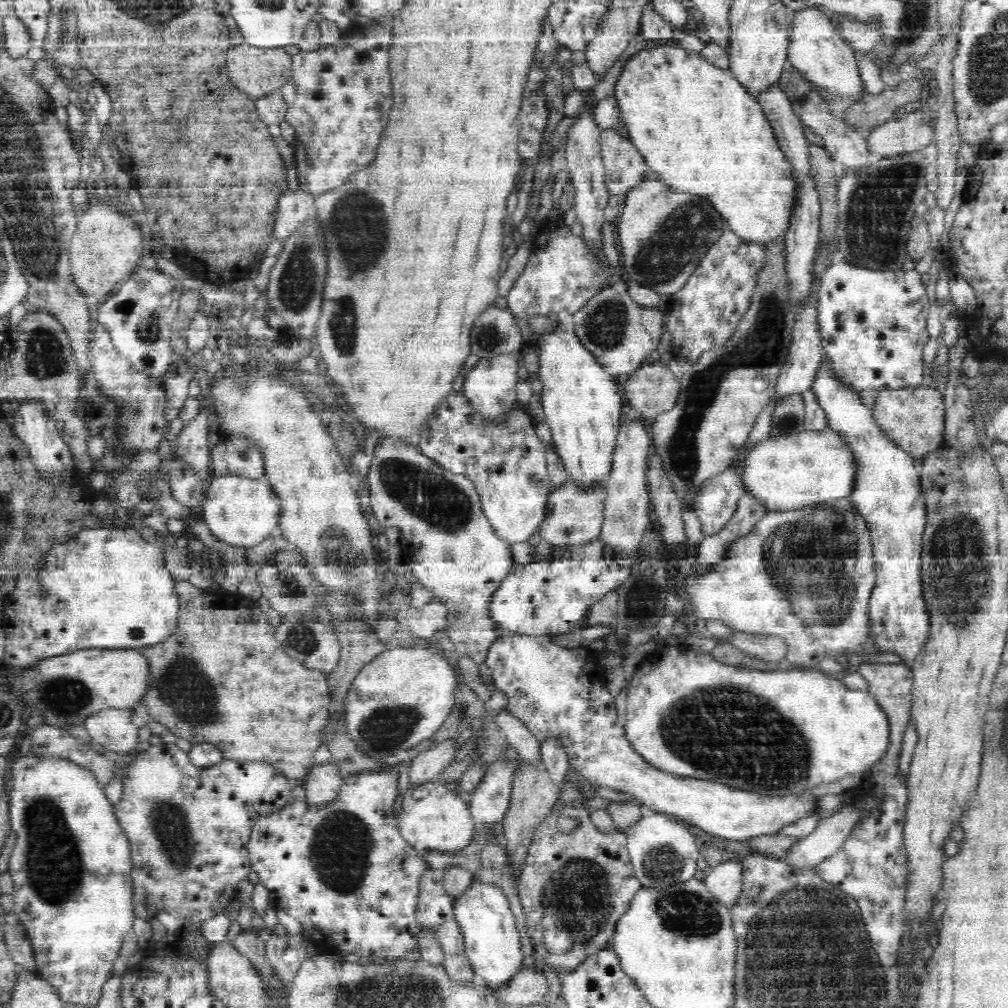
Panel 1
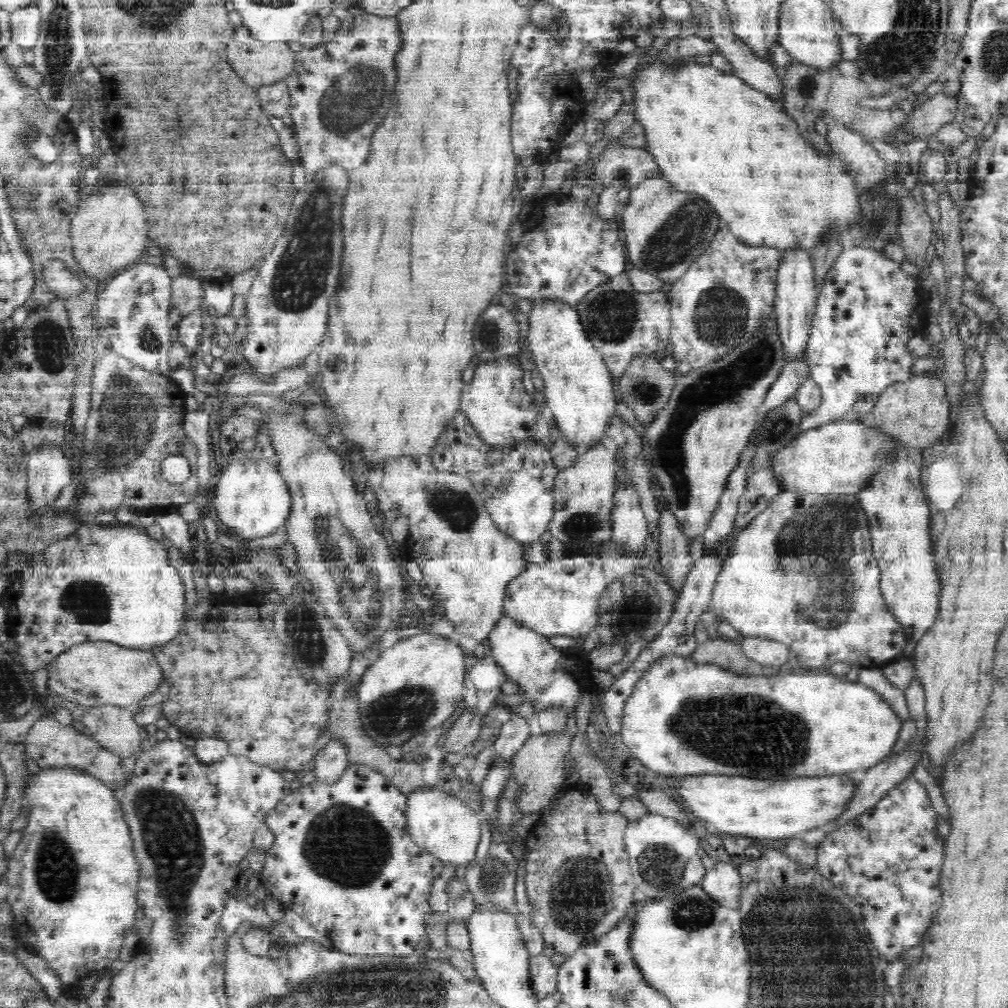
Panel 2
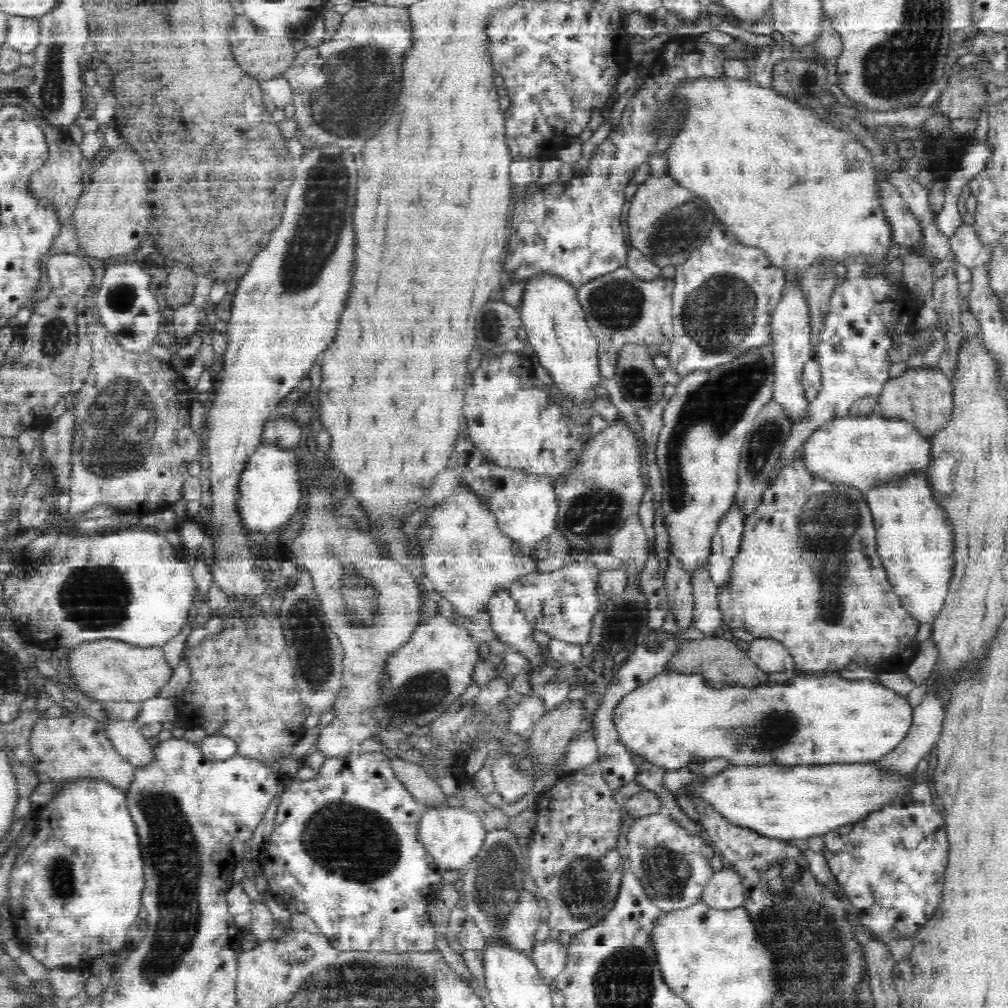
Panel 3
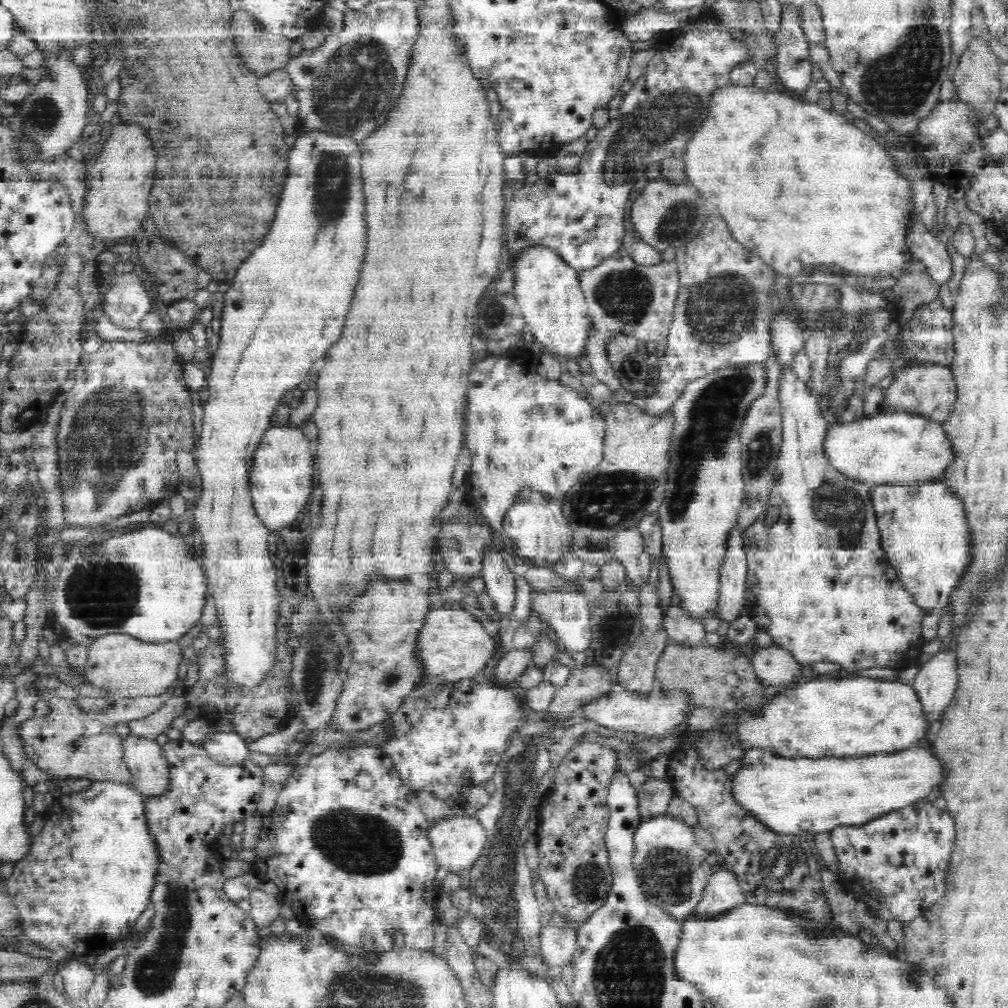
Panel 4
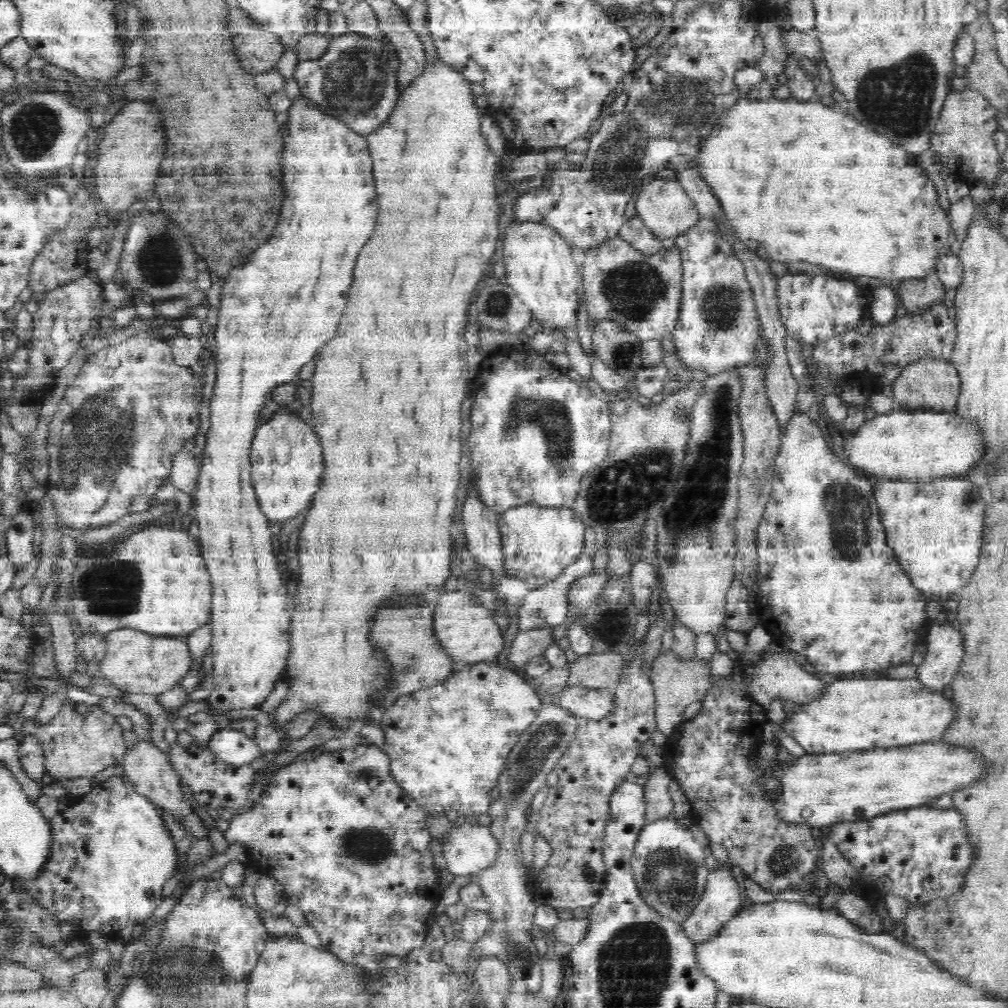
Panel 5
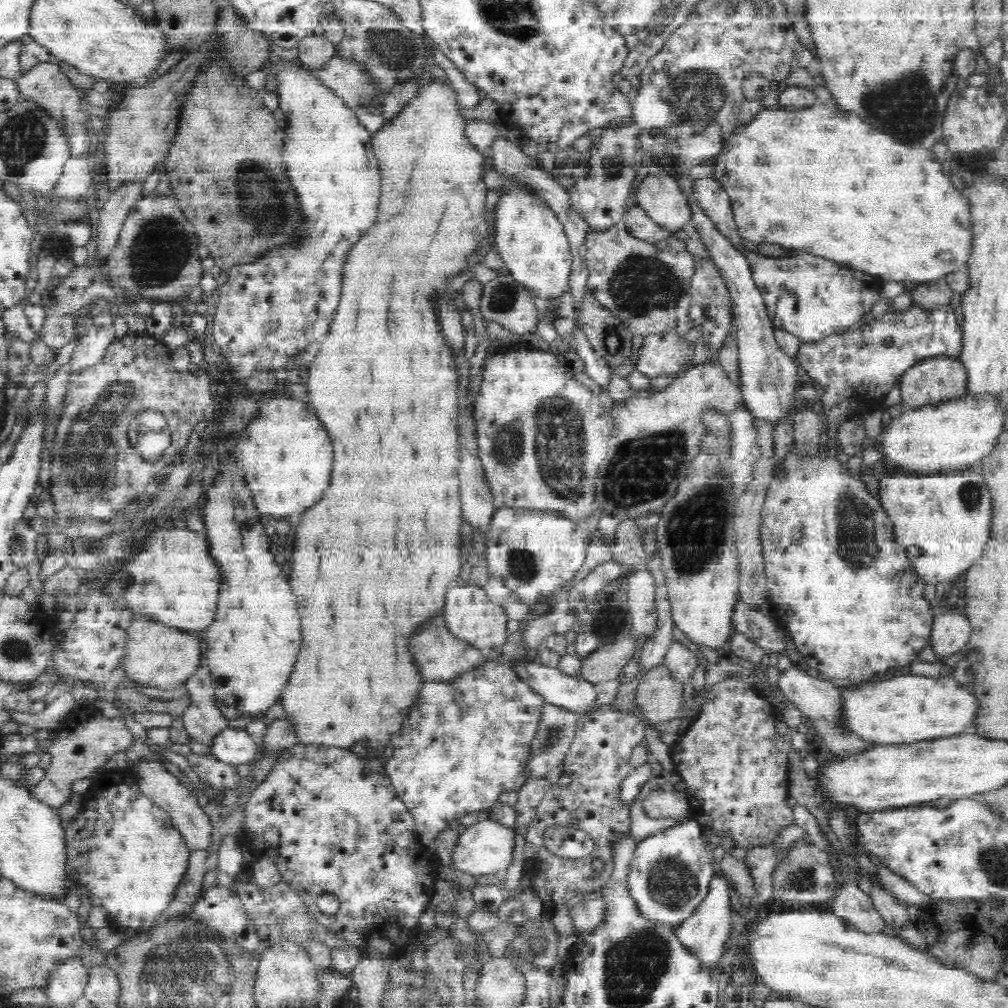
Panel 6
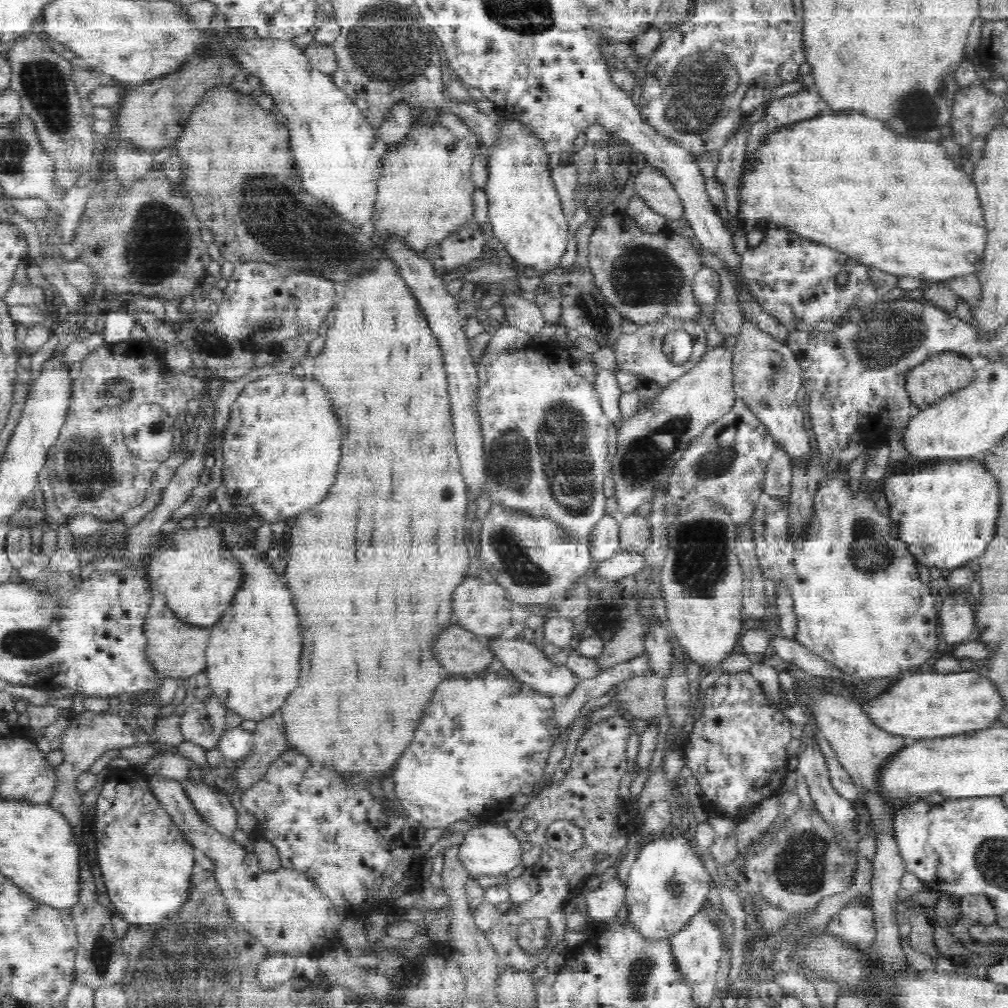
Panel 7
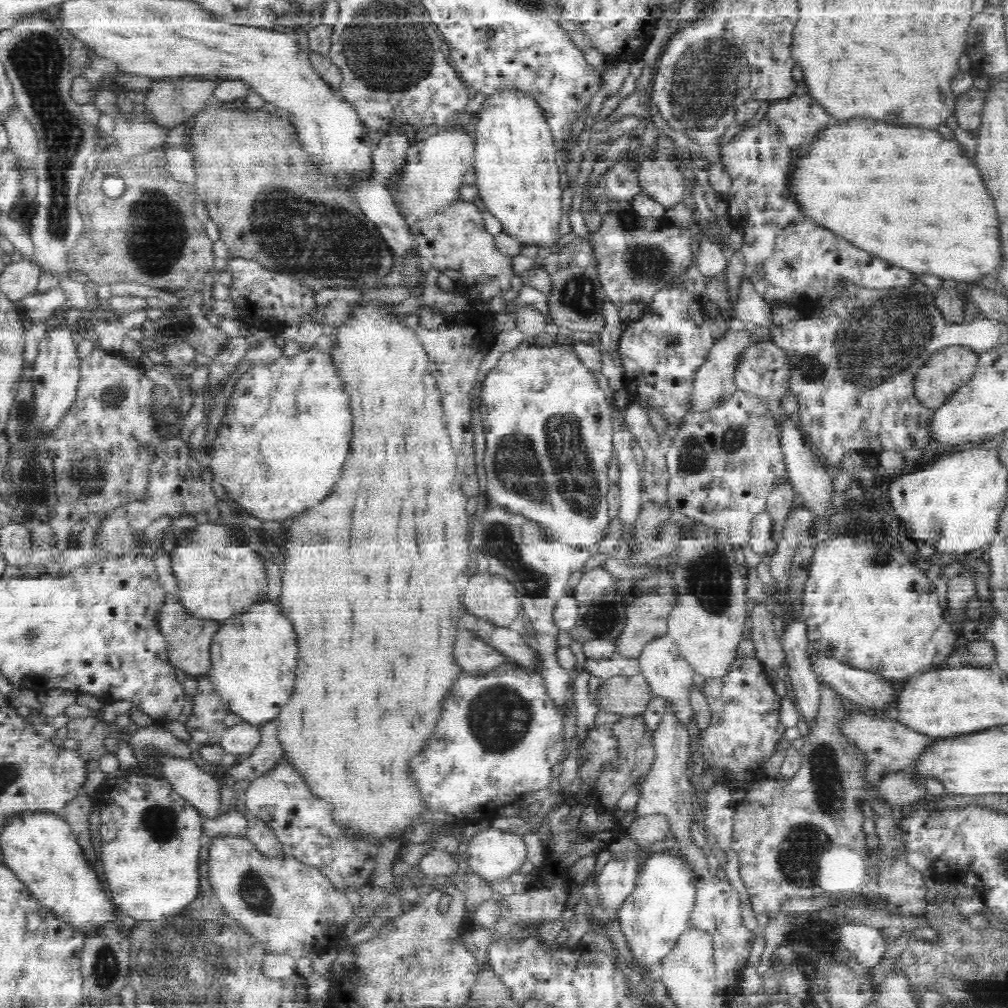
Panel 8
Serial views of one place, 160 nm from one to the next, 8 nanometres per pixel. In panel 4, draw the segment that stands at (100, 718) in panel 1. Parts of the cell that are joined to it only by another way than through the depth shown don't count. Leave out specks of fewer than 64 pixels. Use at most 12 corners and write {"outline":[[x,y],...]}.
{"outline":[[130,734],[123,761],[145,798],[166,796],[169,762],[156,739]]}

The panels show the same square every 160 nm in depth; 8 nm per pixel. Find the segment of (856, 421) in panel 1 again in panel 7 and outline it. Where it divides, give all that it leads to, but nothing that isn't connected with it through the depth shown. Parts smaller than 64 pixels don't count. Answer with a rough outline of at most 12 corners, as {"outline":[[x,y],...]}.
{"outline":[[981,457],[890,475],[900,541],[943,571],[994,540],[999,479]]}

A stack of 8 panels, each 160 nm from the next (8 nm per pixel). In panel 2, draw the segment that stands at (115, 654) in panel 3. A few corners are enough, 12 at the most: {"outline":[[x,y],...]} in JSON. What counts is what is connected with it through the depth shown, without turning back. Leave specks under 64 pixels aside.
{"outline":[[75,645],[46,667],[69,705],[130,708],[164,690],[150,649]]}

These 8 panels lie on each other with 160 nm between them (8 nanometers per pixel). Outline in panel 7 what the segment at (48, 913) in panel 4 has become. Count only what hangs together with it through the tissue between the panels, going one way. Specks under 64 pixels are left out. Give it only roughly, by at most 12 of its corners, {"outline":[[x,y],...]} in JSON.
{"outline":[[150,779],[100,792],[97,861],[117,914],[189,899],[194,848]]}

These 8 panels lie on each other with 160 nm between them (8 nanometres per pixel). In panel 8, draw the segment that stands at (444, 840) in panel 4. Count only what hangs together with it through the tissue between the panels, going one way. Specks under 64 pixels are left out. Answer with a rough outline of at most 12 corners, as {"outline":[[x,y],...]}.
{"outline":[[478,832],[469,868],[487,883],[518,872],[528,856],[522,835]]}

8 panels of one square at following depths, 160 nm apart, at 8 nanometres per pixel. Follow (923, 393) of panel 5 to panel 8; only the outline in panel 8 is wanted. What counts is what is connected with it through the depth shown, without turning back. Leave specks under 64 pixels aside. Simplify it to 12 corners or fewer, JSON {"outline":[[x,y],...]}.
{"outline":[[954,344],[915,378],[915,396],[937,409],[974,374],[979,353]]}

